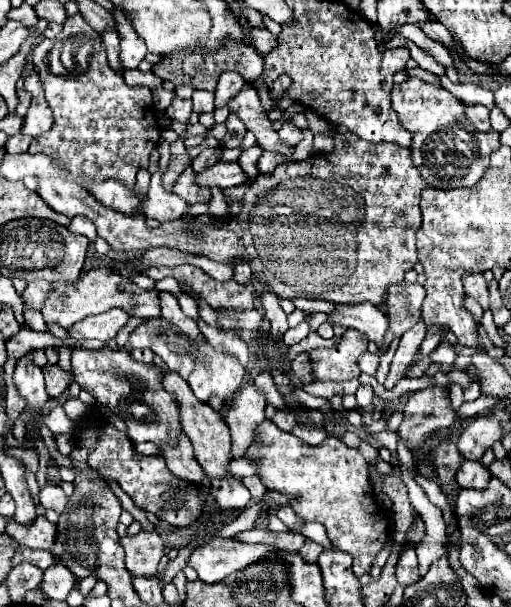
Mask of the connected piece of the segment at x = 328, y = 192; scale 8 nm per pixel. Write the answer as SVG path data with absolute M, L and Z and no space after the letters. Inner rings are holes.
M336 132L334 150L328 154L314 152L302 162L284 162L276 166L272 174L258 174L252 184L222 190L226 204L242 204L240 214L232 214L226 220L216 220L214 216L205 214L148 228L144 218L116 214L116 210L100 206L100 202L96 202L90 194L84 194L84 190L72 186L72 182L38 180L38 194L52 210L66 214L68 218L88 218L94 222L98 236L102 236L114 250L144 252L154 246L168 246L228 264L232 264L232 258L244 258L256 280L270 286L280 298L322 298L342 304L370 302L378 308L382 306L388 288L404 282L404 274L418 262L416 232L422 226L420 194L424 188L428 188L428 182L422 178L418 166L414 166L410 148L402 148L392 142L366 142L352 132ZM352 242L356 248L356 264L352 264Z

